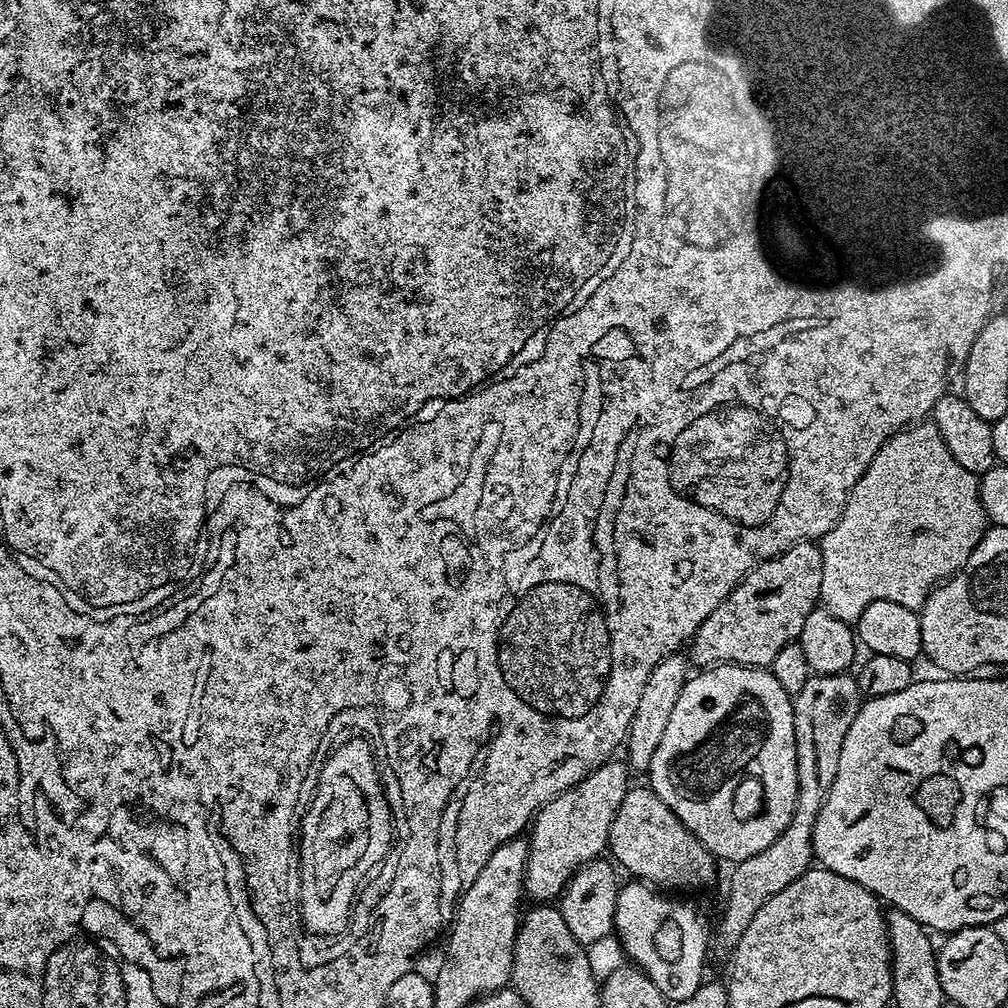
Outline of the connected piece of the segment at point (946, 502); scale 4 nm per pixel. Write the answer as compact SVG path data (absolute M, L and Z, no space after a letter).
M917 422L904 429L903 432L894 434L874 454L866 474L854 486L842 514L838 518L835 526L829 530L819 541L820 553L822 554L822 586L820 587L820 604L830 614L836 618L842 618L842 622L852 624L870 602L898 602L898 606L907 608L921 609L924 607L924 599L928 597L937 584L948 579L949 576L960 569L961 566L970 558L970 554L978 546L978 542L983 538L986 529L989 527L987 511L984 507L980 482L977 476L970 470L962 470L958 466L954 454L946 450L946 442L942 442L942 434L938 434L935 424L931 422Z

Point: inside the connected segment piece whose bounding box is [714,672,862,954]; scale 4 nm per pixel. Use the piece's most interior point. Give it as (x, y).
(824, 710)

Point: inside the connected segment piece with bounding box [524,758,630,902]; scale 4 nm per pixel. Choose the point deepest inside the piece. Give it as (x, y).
(571, 830)

